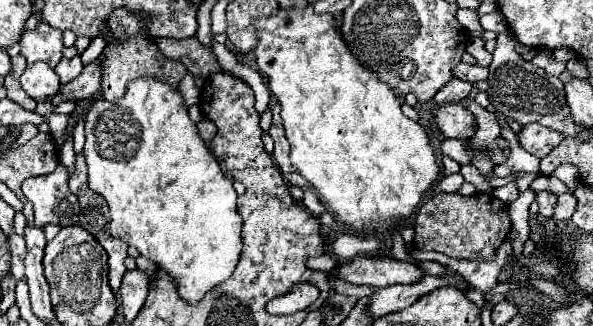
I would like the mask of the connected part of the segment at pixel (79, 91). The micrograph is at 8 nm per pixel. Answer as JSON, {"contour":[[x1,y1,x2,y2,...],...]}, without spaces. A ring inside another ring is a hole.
{"contour":[[93,61,83,69,83,73,67,85,61,85,59,91,49,99,55,107,63,101,81,101,99,93,99,61]]}

